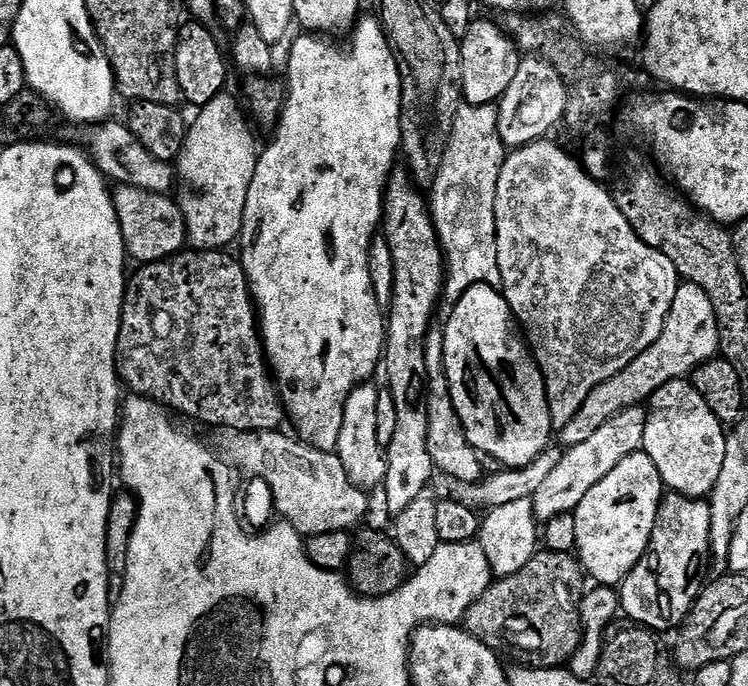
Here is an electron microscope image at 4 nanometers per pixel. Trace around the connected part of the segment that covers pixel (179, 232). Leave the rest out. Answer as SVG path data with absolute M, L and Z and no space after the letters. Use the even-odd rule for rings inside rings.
M119 185L112 192L112 202L118 214L118 226L122 230L124 251L136 259L137 265L153 264L176 255L186 244L184 216L179 203L168 200L167 195L159 192L138 190L134 186Z

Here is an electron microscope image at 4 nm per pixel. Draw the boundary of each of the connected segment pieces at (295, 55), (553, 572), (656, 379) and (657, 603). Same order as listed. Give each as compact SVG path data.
M365 15L357 19L351 33L348 48L339 48L331 44L331 39L320 34L300 34L288 52L288 80L284 106L280 110L280 119L271 133L272 141L268 149L259 153L254 178L246 194L246 210L242 218L242 230L238 241L238 259L248 279L248 288L258 313L260 338L264 346L266 363L270 375L276 382L276 390L284 404L287 419L292 420L295 435L323 452L335 452L336 443L342 434L342 414L346 398L357 385L371 381L372 375L378 372L384 355L384 338L386 335L386 316L374 298L374 286L370 286L370 266L368 265L368 248L372 245L373 236L377 235L384 214L384 189L388 177L394 170L392 163L398 160L400 146L400 115L402 114L402 78L400 64L388 44L388 35L381 29L375 15Z
M537 551L518 574L499 577L478 602L468 607L463 627L488 648L513 648L521 665L530 668L567 665L581 644L580 576L582 569L575 555Z
M681 282L674 294L674 302L670 302L670 312L666 314L666 322L662 326L662 334L658 334L658 342L637 351L626 370L606 378L606 382L602 382L588 395L578 414L574 414L574 418L570 418L570 422L559 429L559 443L565 449L570 449L578 446L578 442L586 442L586 438L591 438L594 430L598 430L598 426L602 426L614 414L643 405L652 399L659 388L666 386L666 382L685 379L700 364L713 359L719 352L720 331L706 290L702 290L702 286L697 284Z
M668 494L660 501L658 518L654 522L654 534L650 538L648 549L645 550L640 561L634 566L634 570L630 570L630 574L618 588L619 607L622 609L623 615L626 614L632 619L629 621L633 625L661 634L660 632L668 631L671 633L684 623L688 613L692 611L693 604L696 603L698 595L696 579L700 576L700 563L703 562L704 555L707 557L710 552L709 530L710 512L703 499Z

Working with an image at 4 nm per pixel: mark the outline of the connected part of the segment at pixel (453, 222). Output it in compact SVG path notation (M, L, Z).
M462 102L455 111L454 124L448 136L448 148L442 158L442 166L430 185L430 211L432 222L444 250L446 279L444 281L443 303L455 306L464 297L466 290L477 286L499 289L502 274L498 270L498 242L496 241L496 219L494 218L494 198L498 190L498 174L505 164L508 153L498 134L498 112L496 104L470 104Z

